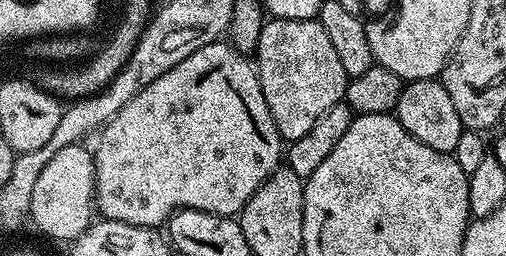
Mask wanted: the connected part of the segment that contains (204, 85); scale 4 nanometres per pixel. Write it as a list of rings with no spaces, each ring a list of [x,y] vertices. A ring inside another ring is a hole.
[[[221,39],[212,41],[206,47],[194,51],[194,55],[186,55],[182,63],[170,67],[166,75],[154,79],[150,87],[138,91],[118,115],[104,126],[99,134],[100,146],[95,146],[94,160],[96,162],[96,203],[95,208],[100,209],[105,218],[109,221],[121,221],[131,225],[150,225],[160,227],[167,222],[168,218],[178,209],[197,209],[213,213],[219,217],[236,217],[246,207],[246,203],[256,191],[258,191],[264,180],[268,178],[274,170],[281,168],[282,154],[286,145],[280,136],[278,127],[270,115],[270,107],[262,95],[260,78],[256,76],[256,66],[245,54],[233,49],[227,40]]]

